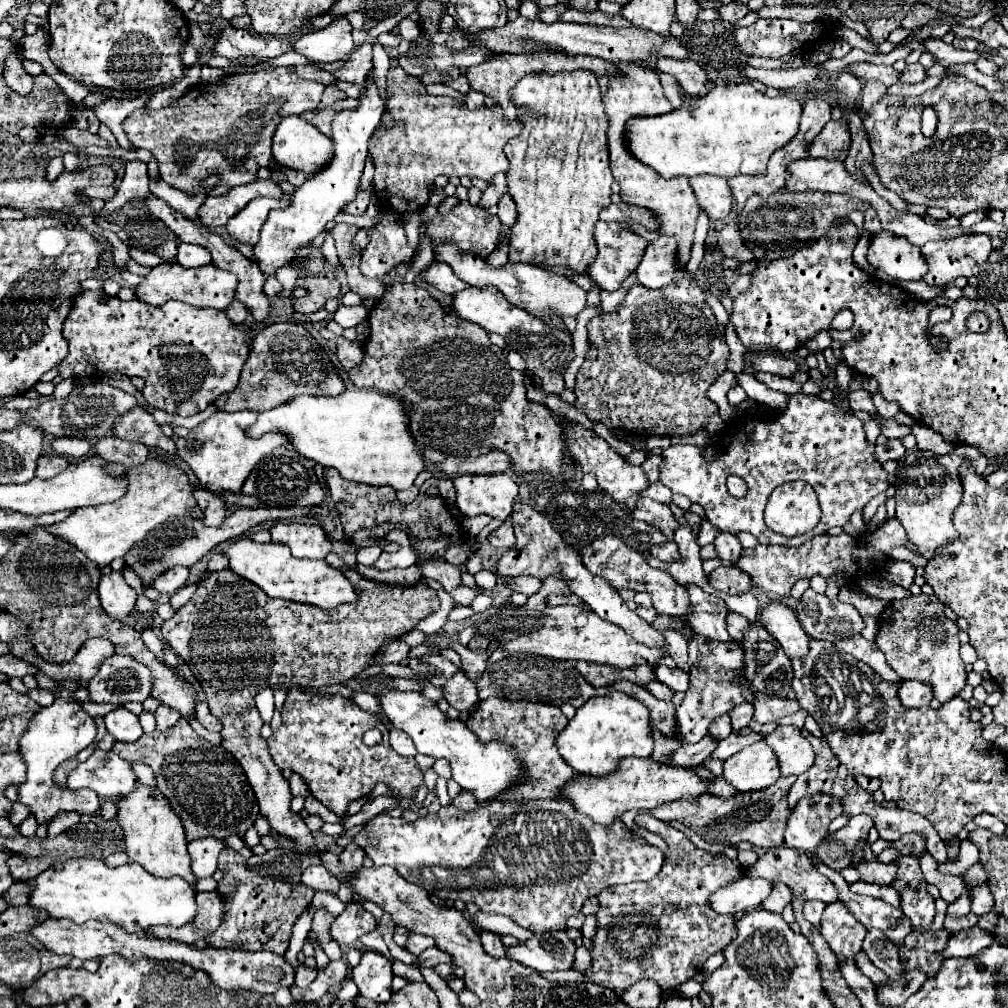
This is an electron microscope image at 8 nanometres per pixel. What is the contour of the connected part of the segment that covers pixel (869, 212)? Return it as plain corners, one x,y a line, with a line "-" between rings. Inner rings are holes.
869,208
864,212
863,228
865,231
870,233
882,230
882,226
879,219
877,218
876,212
872,208

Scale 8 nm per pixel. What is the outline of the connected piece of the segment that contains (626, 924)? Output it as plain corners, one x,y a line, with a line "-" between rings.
643,812
635,818
635,824
641,828
647,828
653,834
661,834
661,838
667,842
669,852
667,852
667,860
661,868
661,872
649,880
649,882
633,882
633,884
621,884
621,886
613,886
613,888
605,888
603,892
599,892
599,932
593,938
593,950
591,950
591,958
593,958
593,966
587,972
589,982
593,984
601,984
605,988
611,990
625,990
627,986
645,980
645,978
653,978
659,988
663,988
665,992
673,990
675,986
679,986
681,982
693,978
697,972
701,972
705,960
717,952
723,952
731,940
737,936
737,926
735,926
735,918
731,914
723,916
717,914
711,904
709,904
709,896
723,888
733,884
735,880
743,878
743,870
741,864
737,860
727,858
723,852
719,854
711,854
707,850
697,848
683,832
675,830
671,824
665,824
657,818
653,818
651,814

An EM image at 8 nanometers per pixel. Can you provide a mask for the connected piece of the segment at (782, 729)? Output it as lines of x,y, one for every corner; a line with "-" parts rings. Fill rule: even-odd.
777,726
767,736
769,746
777,752
781,776
799,776
801,772
809,770
815,760
815,752
811,742
801,734
795,726

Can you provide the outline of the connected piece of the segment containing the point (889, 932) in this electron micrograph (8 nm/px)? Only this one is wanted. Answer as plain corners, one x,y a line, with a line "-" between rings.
813,858
813,864
815,868
825,874
837,888
839,892
839,900
851,910
851,914
867,928
867,930
881,930
893,944
901,944
901,940
905,940
905,936
911,932
911,924
909,924
909,918
899,910
899,908
893,908
877,898
871,898
871,896
859,896
859,894
853,894
849,890
849,884
841,878
839,872
831,870
829,866
821,864
819,860

